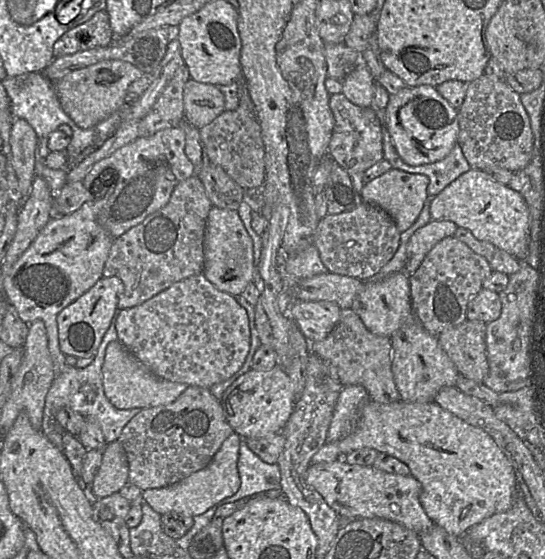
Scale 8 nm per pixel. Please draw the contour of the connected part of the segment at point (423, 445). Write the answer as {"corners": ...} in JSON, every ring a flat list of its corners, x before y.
{"corners":[[368,400,360,410,360,417,352,432,346,437,325,444,313,457,312,464,332,462,339,456,361,449,375,449,405,463,410,474,421,484,420,503,432,522,450,535,461,537,471,527,488,517,509,510,515,499,515,476,505,454,483,431,477,429,434,401,427,403,396,401,381,404]]}

